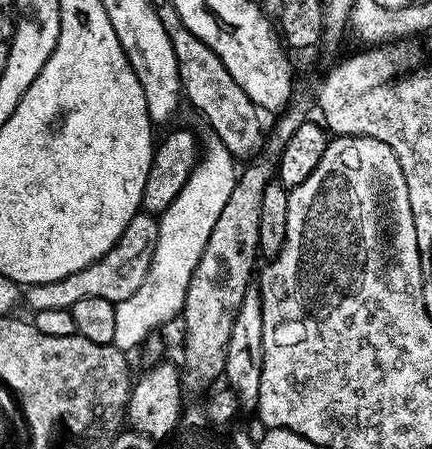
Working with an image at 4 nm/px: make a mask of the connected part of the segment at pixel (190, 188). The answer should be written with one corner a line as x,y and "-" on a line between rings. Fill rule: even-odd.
207,136
204,148
200,153
200,160
194,166
188,183
172,199
172,203
158,217
158,238
156,239
156,251
152,255
152,263
148,275
144,275
144,283
140,283
140,291
128,299
116,304
116,335
114,343
117,349
131,351
141,346
150,336
159,332
161,325
166,325
170,320
177,318
184,307
184,299
188,291
188,283
192,283
192,271
196,271
196,263
200,263
200,255
204,255
204,247
208,243
208,235
212,235
212,227
216,227
216,219
220,219
220,211
224,211
224,203
228,203
228,195
232,195
232,187
236,176
236,159
220,143
216,136

